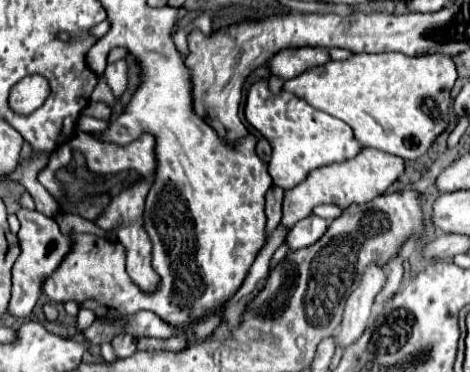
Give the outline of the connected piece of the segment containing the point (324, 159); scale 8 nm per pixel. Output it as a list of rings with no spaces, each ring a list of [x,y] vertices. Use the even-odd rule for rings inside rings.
[[[257,82],[249,88],[247,94],[247,122],[259,130],[273,146],[273,156],[269,162],[269,174],[273,178],[273,184],[287,190],[305,180],[305,174],[313,168],[331,164],[331,162],[343,162],[353,158],[361,144],[351,136],[351,128],[321,112],[311,108],[305,100],[281,92],[279,96],[271,96],[267,82]]]

